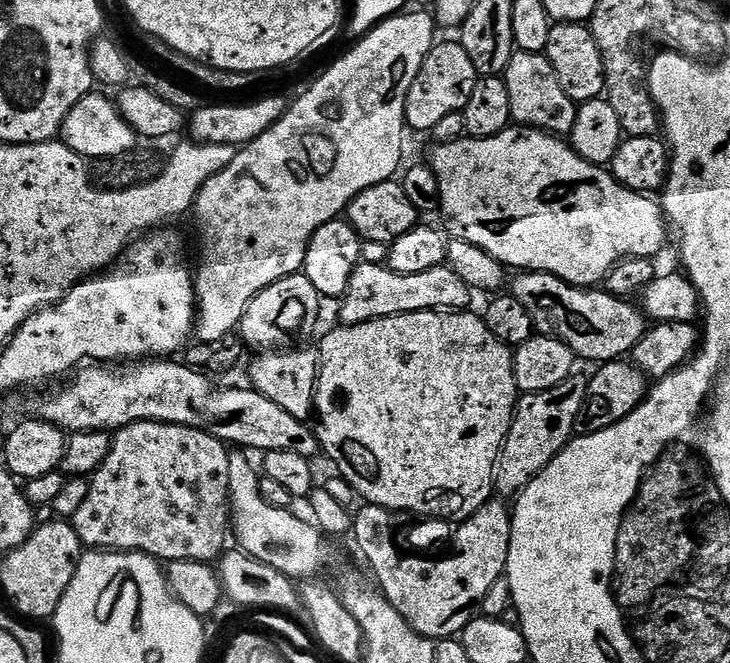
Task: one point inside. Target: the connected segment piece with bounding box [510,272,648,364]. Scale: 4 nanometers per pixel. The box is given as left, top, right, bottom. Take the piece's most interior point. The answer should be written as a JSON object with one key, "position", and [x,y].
{"position":[597,326]}

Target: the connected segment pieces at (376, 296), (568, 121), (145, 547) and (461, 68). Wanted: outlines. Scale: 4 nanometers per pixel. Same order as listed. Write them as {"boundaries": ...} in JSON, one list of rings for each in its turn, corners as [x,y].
{"boundaries":[[[[357,264],[340,304],[341,325],[361,324],[411,312],[463,312],[474,297],[472,289],[452,267],[422,270],[422,274],[398,274],[384,264]]],[[[513,52],[502,79],[506,94],[510,94],[510,110],[517,125],[536,128],[539,132],[571,133],[578,105],[562,90],[562,82],[558,82],[558,74],[554,74],[554,66],[550,66],[547,56],[538,52]]],[[[157,420],[127,424],[111,437],[111,452],[90,476],[86,502],[82,502],[70,517],[81,545],[92,550],[142,552],[157,562],[219,561],[230,544],[228,454],[224,441],[217,440],[211,431],[202,428],[163,424]]],[[[458,42],[452,44],[437,43],[431,50],[425,61],[422,62],[422,70],[418,70],[418,78],[414,78],[414,86],[410,86],[410,94],[406,98],[406,114],[404,115],[407,127],[416,132],[431,133],[434,126],[438,126],[441,118],[446,114],[463,112],[466,102],[470,102],[470,94],[474,94],[474,86],[478,79],[478,73],[474,62],[470,62],[470,54]]]]}

